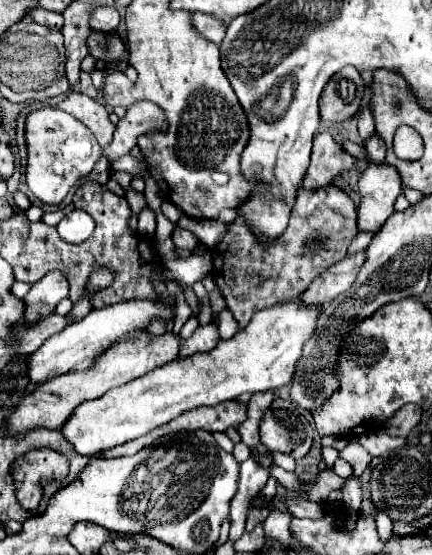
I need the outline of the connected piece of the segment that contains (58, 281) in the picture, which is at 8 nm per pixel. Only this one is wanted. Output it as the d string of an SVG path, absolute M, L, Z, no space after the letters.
M59 271L47 273L27 293L23 319L29 323L43 321L45 317L49 317L55 311L57 303L61 299L65 299L67 293L69 293L69 285L67 285L67 279L63 277L63 273L59 273Z

